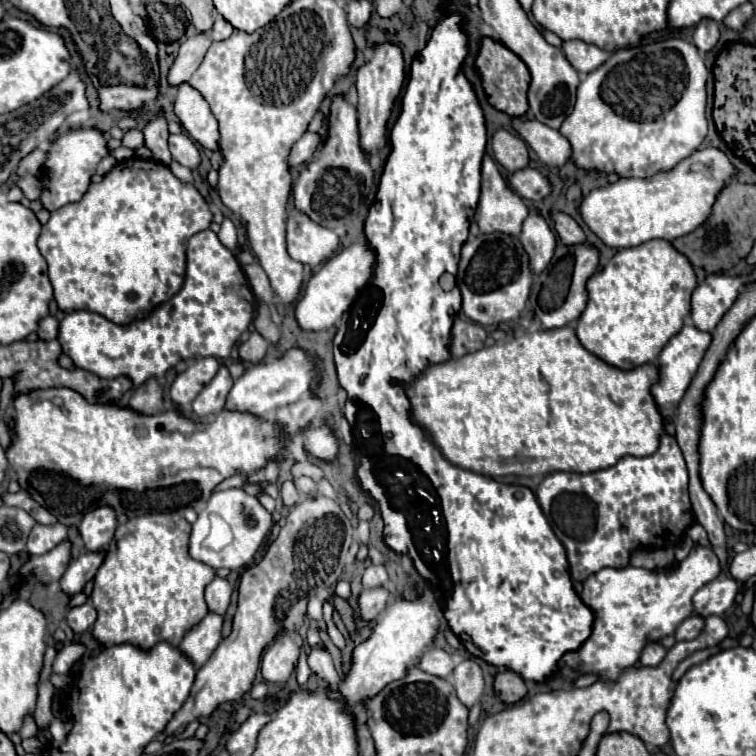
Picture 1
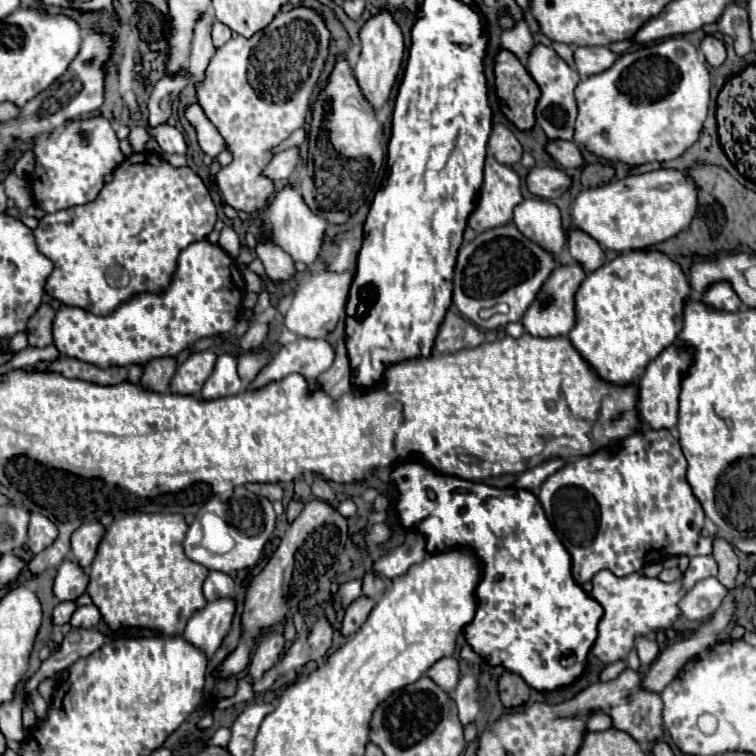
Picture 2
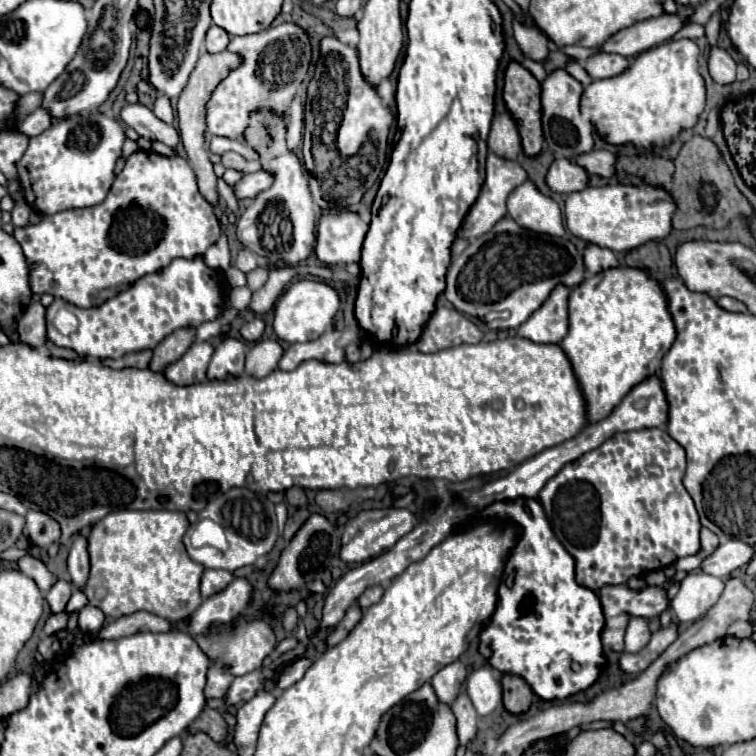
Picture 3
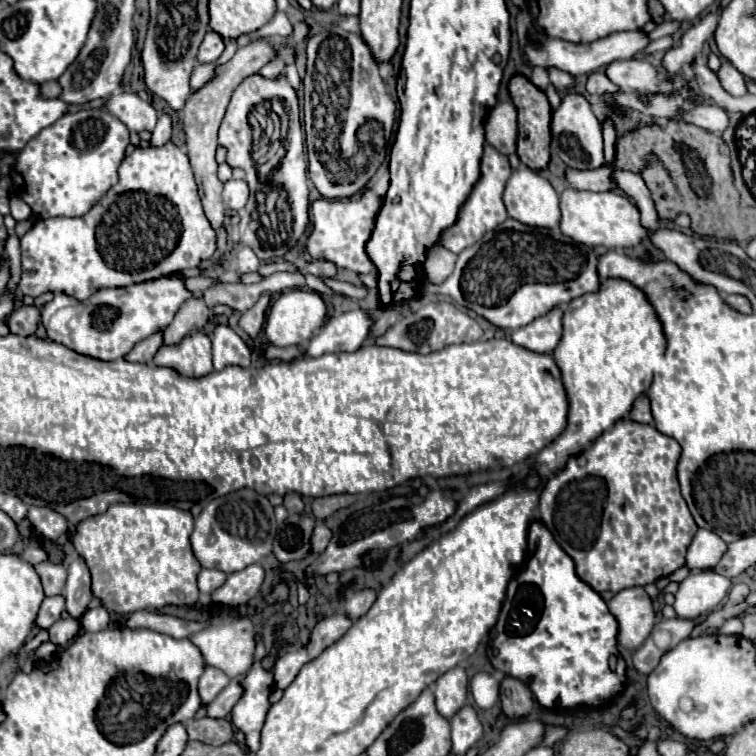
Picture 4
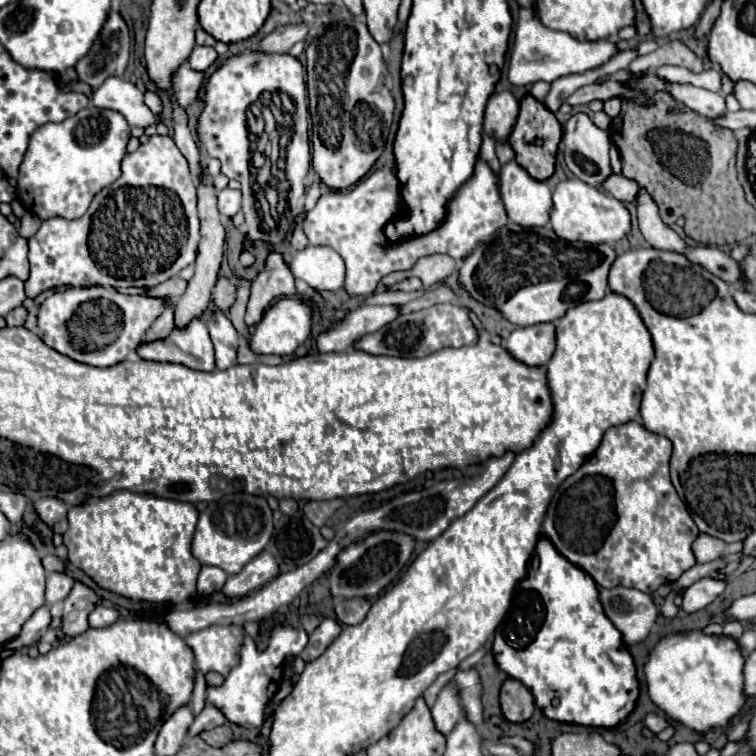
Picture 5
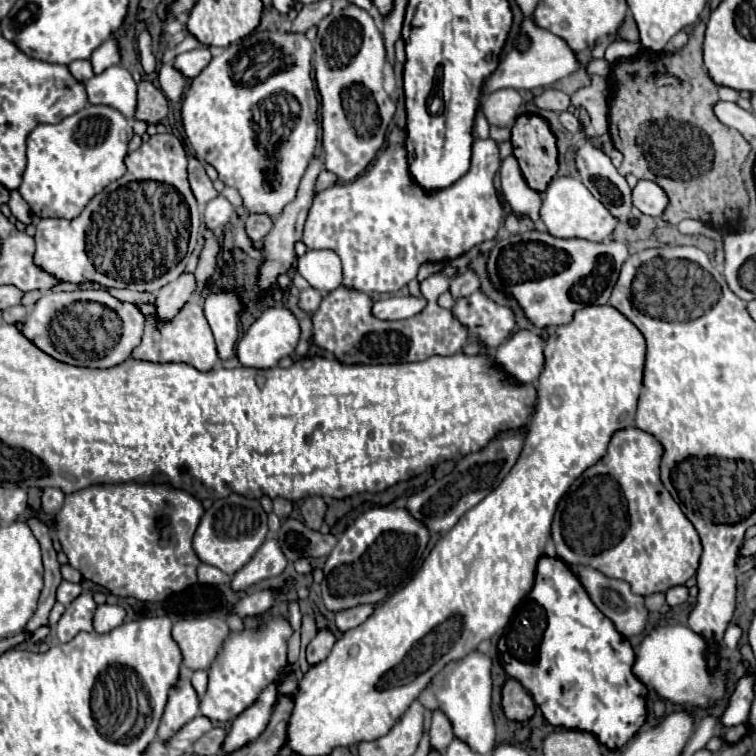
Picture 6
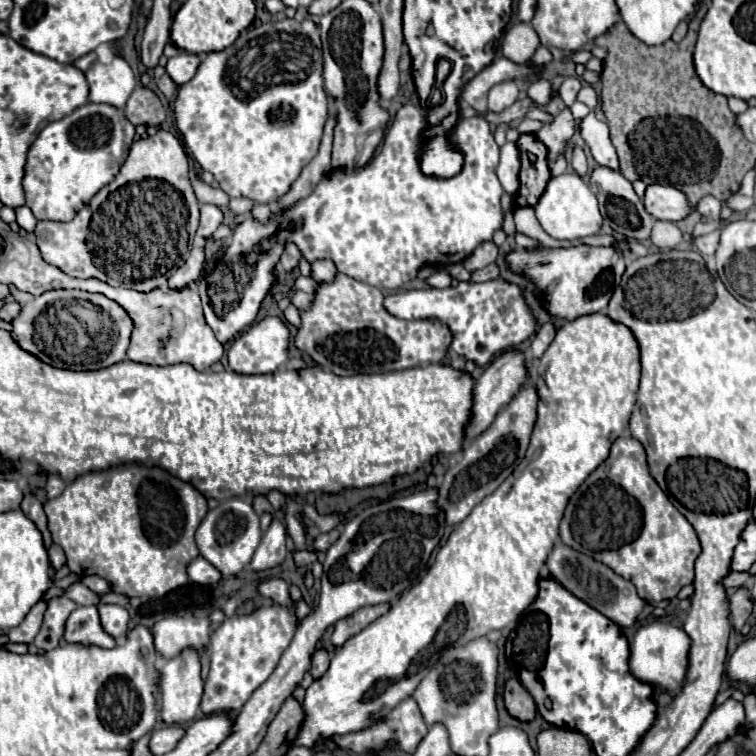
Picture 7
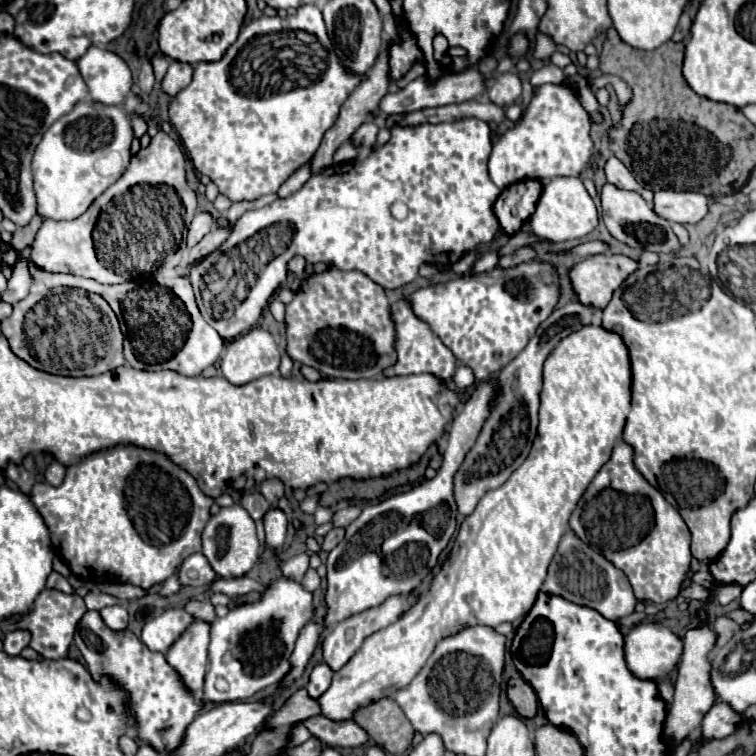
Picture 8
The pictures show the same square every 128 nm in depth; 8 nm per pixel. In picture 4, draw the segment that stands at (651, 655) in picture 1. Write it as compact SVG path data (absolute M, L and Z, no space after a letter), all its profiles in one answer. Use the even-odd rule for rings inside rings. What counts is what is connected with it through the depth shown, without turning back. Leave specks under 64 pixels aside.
M634 586L620 590L608 602L608 608L618 622L618 644L628 650L640 648L654 626L652 602L644 588Z

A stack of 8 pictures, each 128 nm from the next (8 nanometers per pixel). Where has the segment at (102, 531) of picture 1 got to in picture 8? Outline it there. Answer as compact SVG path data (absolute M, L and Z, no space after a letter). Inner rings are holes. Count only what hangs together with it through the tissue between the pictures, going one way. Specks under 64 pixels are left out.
M88 610L84 618L80 618L74 644L96 680L100 680L102 674L108 674L130 694L130 708L138 720L138 738L154 746L160 754L176 750L184 738L186 726L198 716L202 704L196 702L194 694L184 688L180 676L166 662L166 656L148 650L148 646L144 646L144 642L130 630L110 630L96 610Z

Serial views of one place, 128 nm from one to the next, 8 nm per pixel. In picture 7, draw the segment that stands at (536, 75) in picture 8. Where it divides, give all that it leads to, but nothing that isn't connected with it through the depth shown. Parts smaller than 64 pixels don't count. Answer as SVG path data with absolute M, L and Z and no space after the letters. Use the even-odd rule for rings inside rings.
M538 78L538 80L534 80L532 84L530 84L530 88L528 88L528 96L542 108L544 104L548 104L548 100L552 98L552 90L550 90L550 82L546 82L546 80L542 80L542 78Z

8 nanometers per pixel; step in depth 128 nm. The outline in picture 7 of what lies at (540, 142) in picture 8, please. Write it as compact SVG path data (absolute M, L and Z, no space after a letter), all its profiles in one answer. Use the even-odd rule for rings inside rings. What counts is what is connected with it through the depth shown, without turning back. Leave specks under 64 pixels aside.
M562 110L560 114L556 114L552 124L544 124L542 130L536 134L540 142L544 142L550 150L550 158L554 160L556 154L564 152L570 136L576 132L576 120L572 118L570 110ZM506 142L500 148L500 164L498 164L498 180L504 188L504 192L508 192L512 198L516 198L518 192L518 172L520 172L520 156L518 156L518 146L514 142Z

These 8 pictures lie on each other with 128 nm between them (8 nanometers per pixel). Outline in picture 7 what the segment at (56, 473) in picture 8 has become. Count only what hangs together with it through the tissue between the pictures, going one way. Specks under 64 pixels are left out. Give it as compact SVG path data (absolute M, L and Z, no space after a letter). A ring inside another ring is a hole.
M52 474L52 476L48 476L48 484L46 484L46 494L48 494L48 498L52 500L52 498L56 498L56 496L60 496L62 494L62 490L64 490L64 480L58 476L58 474Z

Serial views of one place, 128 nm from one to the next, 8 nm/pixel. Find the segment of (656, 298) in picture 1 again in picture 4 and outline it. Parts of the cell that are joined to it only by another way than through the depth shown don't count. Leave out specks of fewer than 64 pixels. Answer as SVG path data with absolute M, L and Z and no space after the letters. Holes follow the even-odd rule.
M622 278L600 282L600 290L574 298L564 306L564 334L552 352L568 392L568 426L530 464L546 482L550 474L564 468L566 460L582 452L604 430L624 418L632 402L648 392L654 378L654 364L664 356L666 338L656 310L642 290Z

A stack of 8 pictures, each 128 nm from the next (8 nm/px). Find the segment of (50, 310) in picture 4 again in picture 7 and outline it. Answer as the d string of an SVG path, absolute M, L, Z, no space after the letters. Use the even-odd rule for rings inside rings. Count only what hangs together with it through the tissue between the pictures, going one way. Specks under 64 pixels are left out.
M96 294L96 304L90 304L88 308L82 308L80 300L76 308L68 306L68 310L66 306L56 306L50 312L46 306L50 306L50 302L32 300L12 322L12 336L24 350L38 356L46 364L68 370L100 370L126 360L126 350L132 334L132 318L128 318L126 310L120 304L112 302L104 294Z

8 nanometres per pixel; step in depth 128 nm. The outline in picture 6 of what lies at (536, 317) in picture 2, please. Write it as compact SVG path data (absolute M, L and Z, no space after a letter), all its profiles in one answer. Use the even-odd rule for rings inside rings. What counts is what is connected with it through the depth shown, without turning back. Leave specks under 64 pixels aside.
M518 330L498 346L496 362L504 364L504 370L512 374L518 382L532 384L538 380L538 374L544 368L544 338L532 330Z

